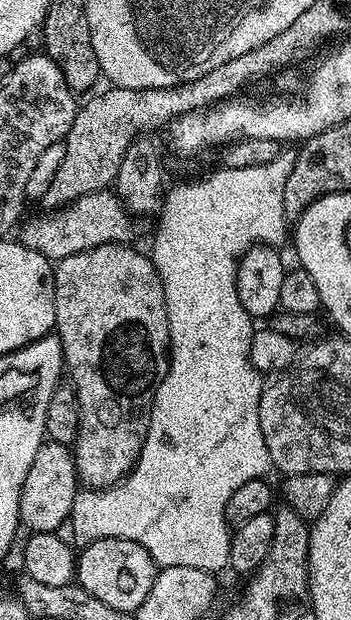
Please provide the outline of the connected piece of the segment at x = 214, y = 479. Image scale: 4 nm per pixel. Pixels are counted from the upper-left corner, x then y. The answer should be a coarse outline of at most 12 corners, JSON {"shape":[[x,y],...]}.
{"shape":[[254,167],[163,194],[168,373],[136,465],[70,541],[228,565],[226,499],[272,469],[236,268]]}

